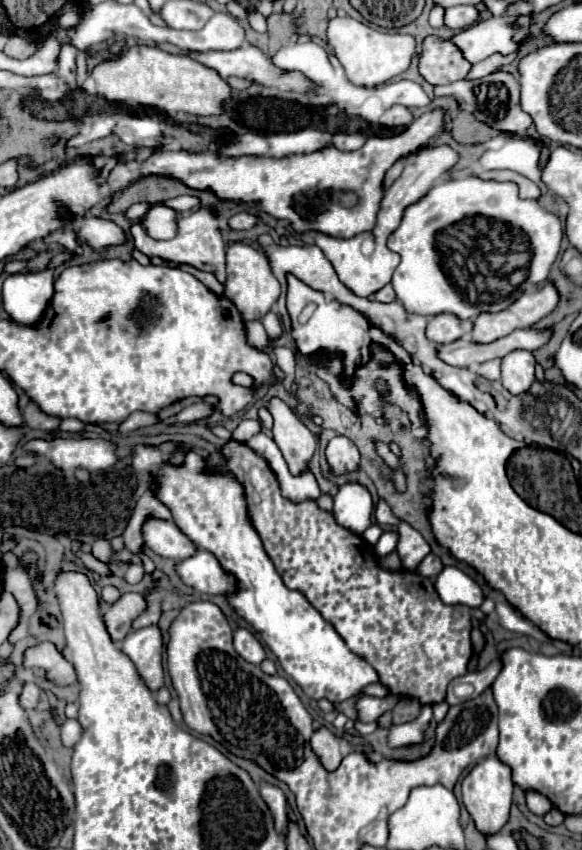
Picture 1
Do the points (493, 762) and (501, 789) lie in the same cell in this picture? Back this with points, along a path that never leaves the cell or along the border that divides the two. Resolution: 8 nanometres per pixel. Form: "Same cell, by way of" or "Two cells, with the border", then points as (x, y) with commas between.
Same cell, by way of (500, 792)

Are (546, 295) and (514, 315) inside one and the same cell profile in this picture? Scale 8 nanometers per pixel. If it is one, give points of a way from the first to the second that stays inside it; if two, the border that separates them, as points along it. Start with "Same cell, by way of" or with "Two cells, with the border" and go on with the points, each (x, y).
Same cell, by way of (528, 305)

